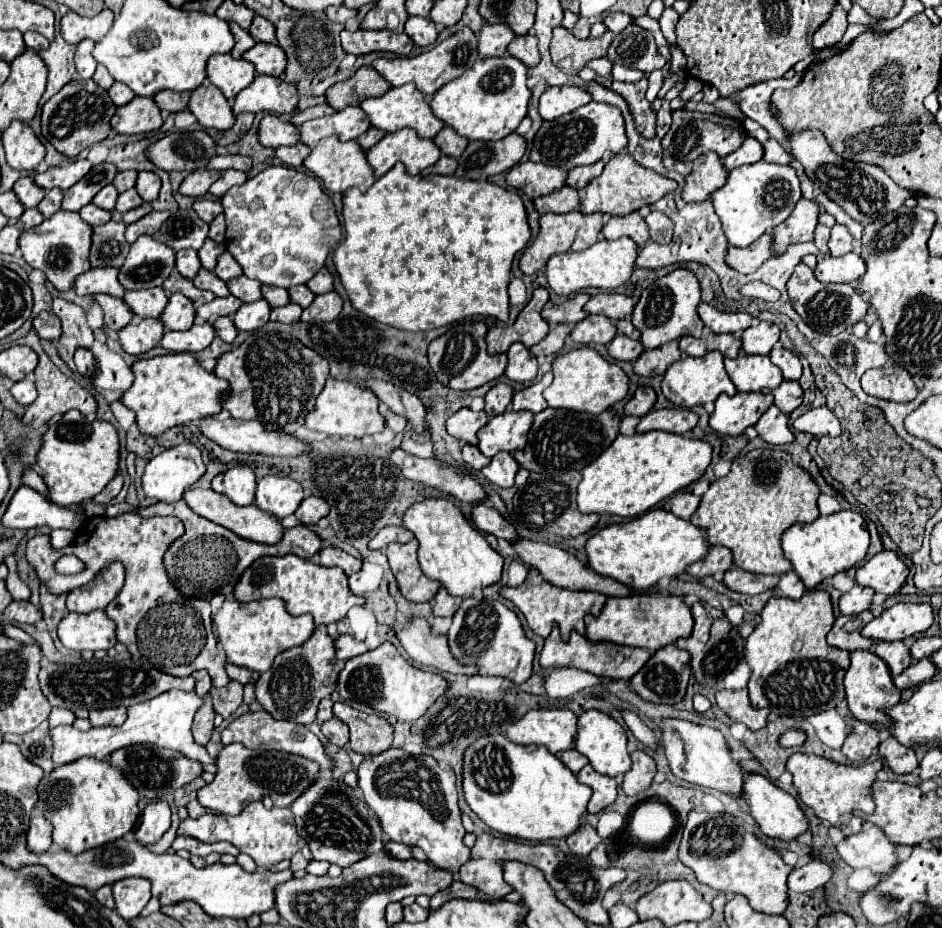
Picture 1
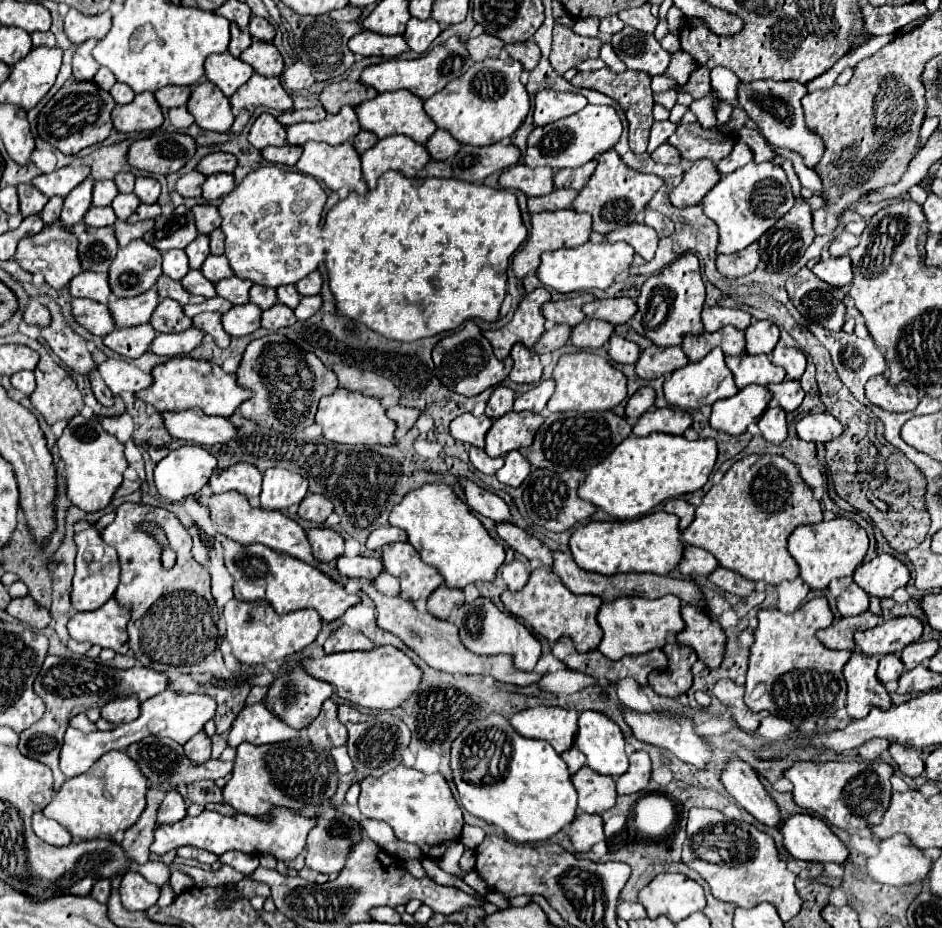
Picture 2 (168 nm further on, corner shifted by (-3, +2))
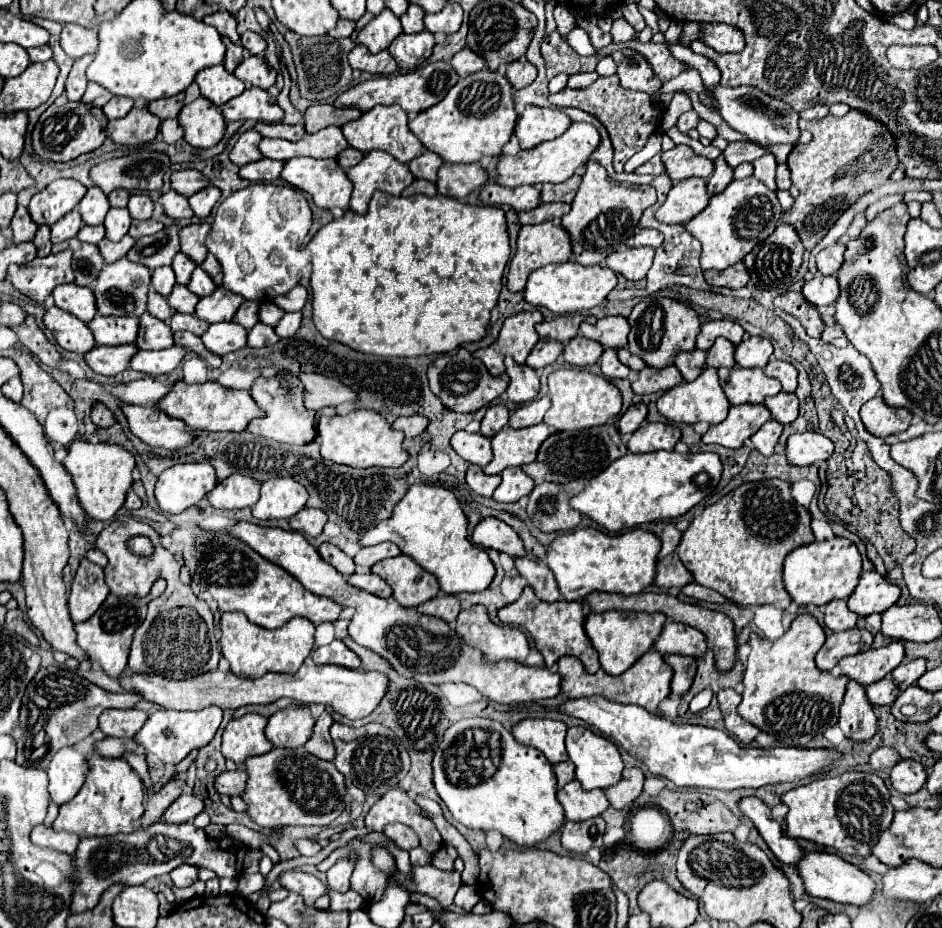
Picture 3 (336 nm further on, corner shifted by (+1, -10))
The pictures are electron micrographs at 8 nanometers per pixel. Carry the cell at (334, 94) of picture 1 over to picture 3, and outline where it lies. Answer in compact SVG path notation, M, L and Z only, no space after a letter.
M313 104L305 112L305 132L313 134L327 126L343 126L355 118L359 118L361 112L357 108L335 108L331 104Z

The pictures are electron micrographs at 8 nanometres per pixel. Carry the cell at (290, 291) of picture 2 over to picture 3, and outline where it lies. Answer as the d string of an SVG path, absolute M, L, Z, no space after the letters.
M261 302L261 306L259 306L259 322L267 324L267 326L275 326L283 314L285 312L279 310L273 302Z

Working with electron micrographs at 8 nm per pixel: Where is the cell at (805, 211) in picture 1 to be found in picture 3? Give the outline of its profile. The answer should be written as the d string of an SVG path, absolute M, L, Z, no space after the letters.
M779 224L775 228L775 232L759 246L755 246L749 256L743 260L749 276L751 276L751 284L759 290L787 290L793 280L795 274L801 266L801 258L803 258L803 244L795 232L795 228L789 228L787 224Z

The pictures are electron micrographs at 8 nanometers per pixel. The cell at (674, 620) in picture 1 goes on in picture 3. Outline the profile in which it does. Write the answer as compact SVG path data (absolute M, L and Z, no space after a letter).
M609 610L601 614L587 614L585 618L585 634L591 640L593 648L599 654L601 668L611 674L619 676L623 674L629 666L633 666L645 652L651 650L653 642L661 634L665 624L665 616L661 614L645 614L645 612L619 612L619 610Z

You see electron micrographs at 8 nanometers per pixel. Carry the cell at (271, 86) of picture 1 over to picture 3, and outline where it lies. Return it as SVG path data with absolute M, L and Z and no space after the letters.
M247 88L241 96L229 100L221 106L221 114L227 122L231 120L261 120L261 122L281 122L283 110L277 102L261 88Z

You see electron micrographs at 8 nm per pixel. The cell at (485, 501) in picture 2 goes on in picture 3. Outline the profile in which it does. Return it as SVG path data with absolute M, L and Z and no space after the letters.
M485 518L481 524L477 524L473 532L473 542L483 548L493 548L497 552L509 554L513 560L525 554L521 538L507 526L505 522L497 518Z

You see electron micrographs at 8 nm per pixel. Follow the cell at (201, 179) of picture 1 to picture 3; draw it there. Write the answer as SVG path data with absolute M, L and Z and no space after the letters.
M173 190L161 194L157 202L163 206L165 216L169 216L173 220L177 220L177 218L193 218L193 210L189 208L187 198L181 196L181 194L175 194Z

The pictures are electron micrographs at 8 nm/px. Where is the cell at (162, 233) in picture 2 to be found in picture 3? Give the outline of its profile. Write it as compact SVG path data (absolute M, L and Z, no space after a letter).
M169 226L155 236L145 236L135 242L127 258L135 264L143 264L149 270L169 266L173 256L179 252L179 226Z

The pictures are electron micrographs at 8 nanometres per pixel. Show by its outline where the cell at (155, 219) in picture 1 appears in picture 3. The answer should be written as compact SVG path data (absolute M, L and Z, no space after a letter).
M129 234L123 236L123 240L119 240L119 242L115 242L115 244L105 238L105 240L99 242L99 252L101 252L105 264L111 264L111 262L123 258L123 256L133 248L133 244L135 244L135 238L131 238Z

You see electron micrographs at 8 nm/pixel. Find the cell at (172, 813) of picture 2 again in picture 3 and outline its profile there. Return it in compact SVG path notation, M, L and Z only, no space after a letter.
M181 794L163 814L169 824L191 822L199 812L203 812L203 798L195 794Z

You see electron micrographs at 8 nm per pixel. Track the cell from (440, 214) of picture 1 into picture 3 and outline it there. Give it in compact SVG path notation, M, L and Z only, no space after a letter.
M375 192L371 206L365 216L355 214L347 210L343 218L331 220L325 224L315 236L309 240L309 244L303 248L307 254L307 264L303 270L311 270L311 306L313 306L313 324L321 332L323 338L341 342L349 348L355 348L357 352L363 354L375 354L375 356L399 356L399 358L415 358L415 356L429 356L429 354L447 354L459 348L461 344L467 342L477 342L485 336L485 328L489 324L489 314L497 304L499 292L501 292L501 278L505 272L505 266L511 256L511 246L509 246L509 236L505 228L505 212L495 206L469 206L461 204L453 198L443 198L443 196L415 196L415 202L411 198L403 196L391 196L383 192Z

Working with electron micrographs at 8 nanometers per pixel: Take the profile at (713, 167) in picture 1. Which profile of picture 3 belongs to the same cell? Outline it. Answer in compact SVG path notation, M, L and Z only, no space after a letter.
M687 178L687 180L673 184L673 188L667 194L667 200L655 212L655 218L659 222L687 224L701 210L705 210L707 202L709 202L709 194L705 190L705 180Z

